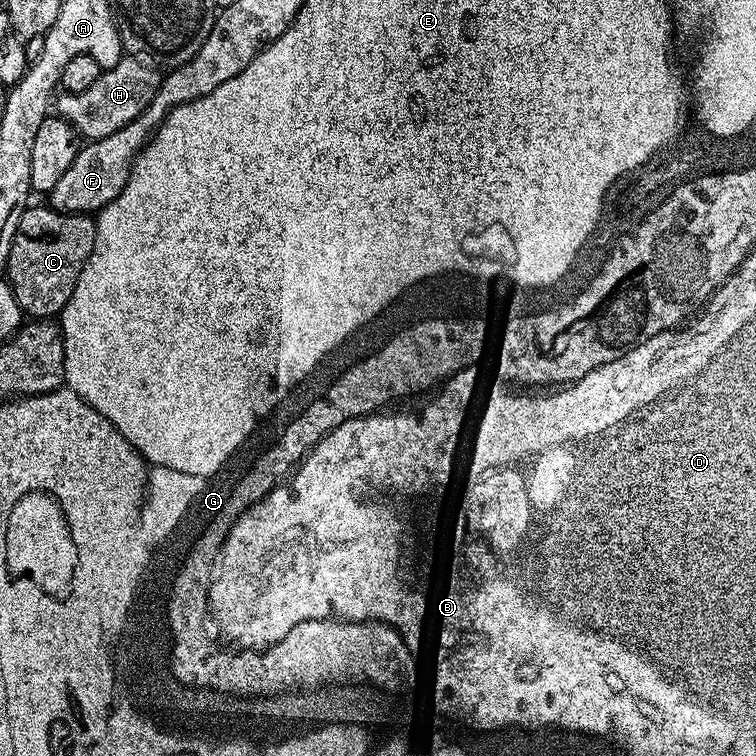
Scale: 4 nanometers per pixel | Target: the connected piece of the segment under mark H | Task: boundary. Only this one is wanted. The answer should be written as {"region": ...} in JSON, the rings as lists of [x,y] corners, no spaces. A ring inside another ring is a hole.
{"region":[[[124,56],[116,66],[101,71],[98,82],[94,82],[96,88],[68,92],[60,97],[57,95],[54,100],[55,111],[67,120],[81,137],[86,136],[89,141],[104,139],[114,134],[138,118],[156,94],[157,73],[151,65],[142,63],[144,62],[137,57]]]}

